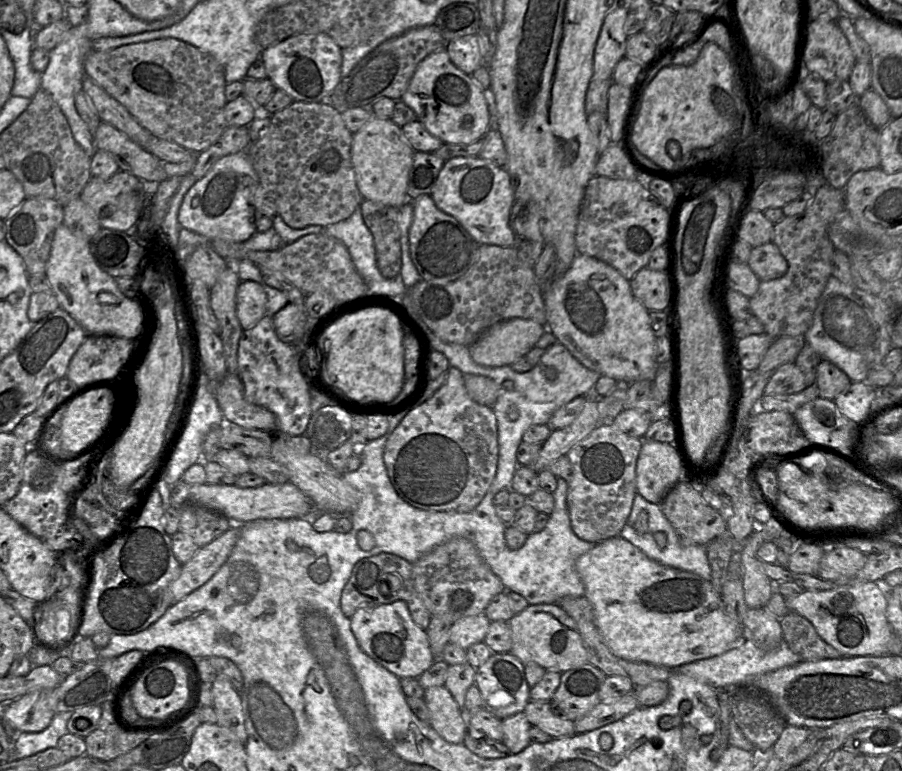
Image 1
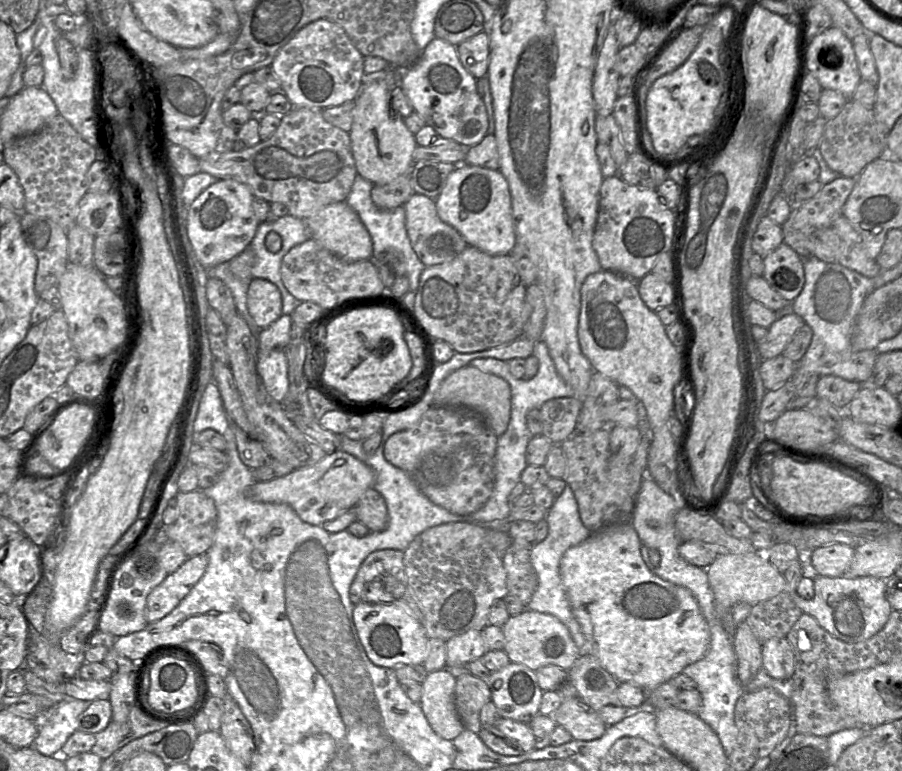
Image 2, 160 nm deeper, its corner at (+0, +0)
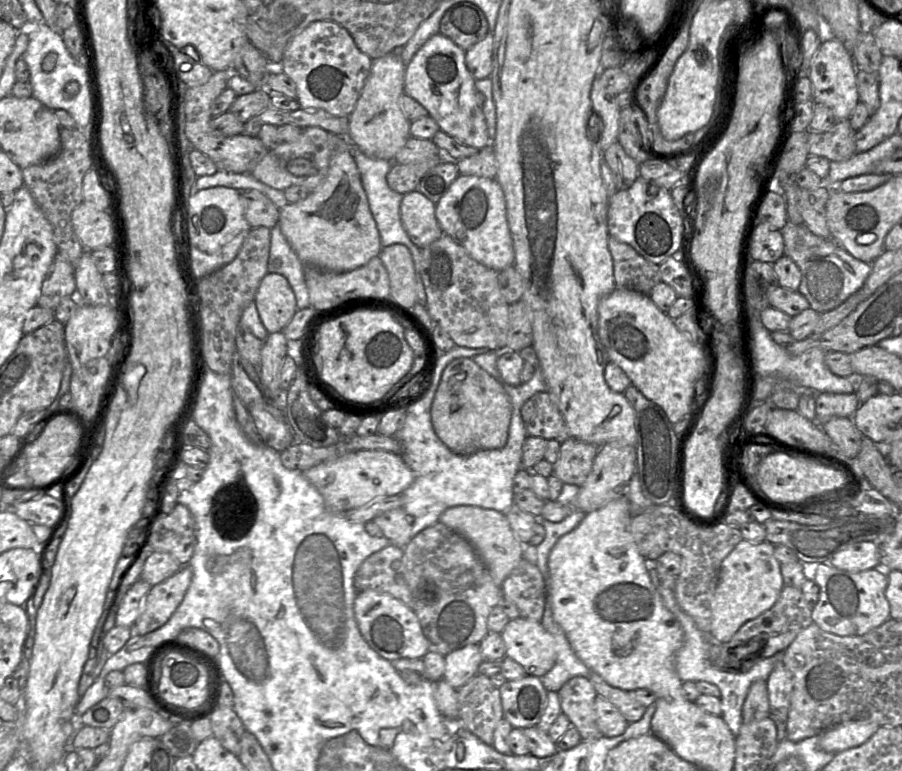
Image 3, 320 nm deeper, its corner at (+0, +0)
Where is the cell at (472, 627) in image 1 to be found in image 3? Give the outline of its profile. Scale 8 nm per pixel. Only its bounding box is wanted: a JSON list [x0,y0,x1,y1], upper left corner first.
[444,644,483,690]

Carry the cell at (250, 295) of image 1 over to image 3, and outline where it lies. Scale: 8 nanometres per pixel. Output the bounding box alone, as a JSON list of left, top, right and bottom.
[254,273,297,332]

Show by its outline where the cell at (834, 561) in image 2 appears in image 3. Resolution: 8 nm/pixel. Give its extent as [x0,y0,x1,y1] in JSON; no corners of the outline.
[830,541,880,572]

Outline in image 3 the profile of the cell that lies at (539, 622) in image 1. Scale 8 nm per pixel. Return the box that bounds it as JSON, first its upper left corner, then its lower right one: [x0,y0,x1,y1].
[501,617,555,677]

